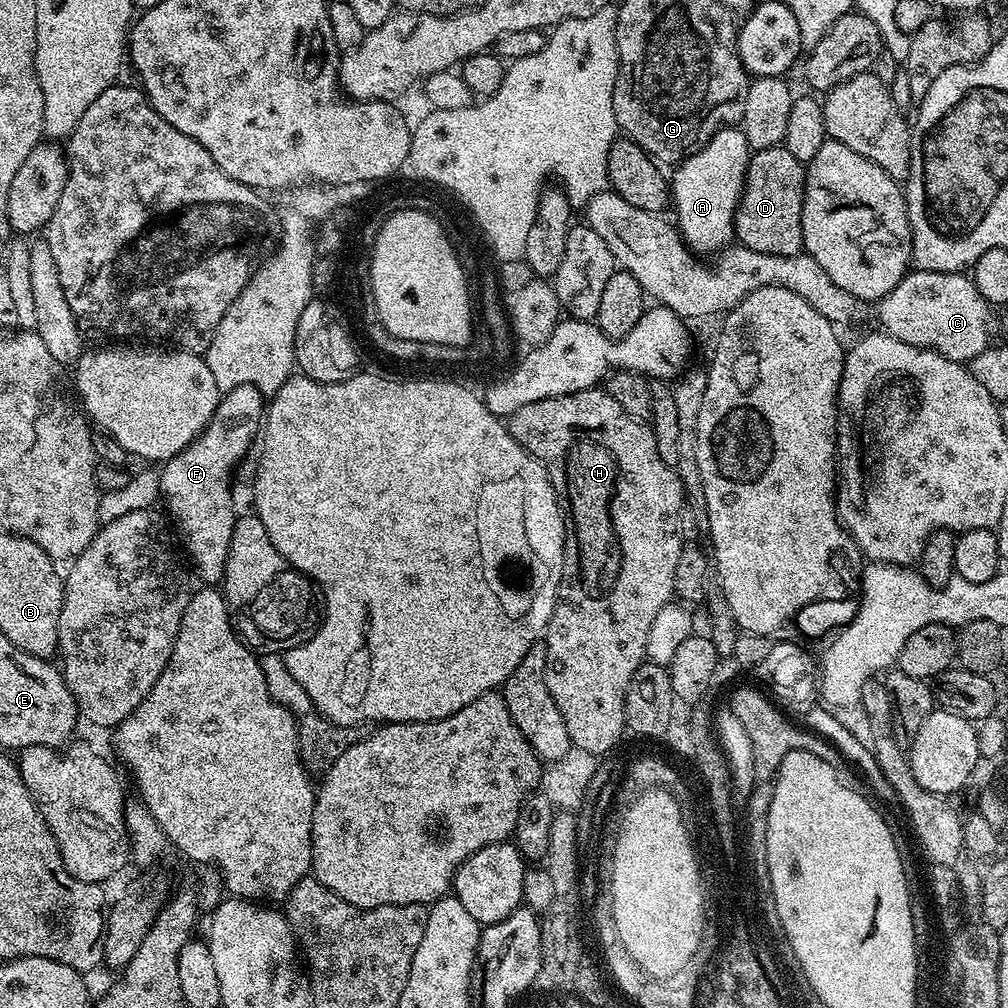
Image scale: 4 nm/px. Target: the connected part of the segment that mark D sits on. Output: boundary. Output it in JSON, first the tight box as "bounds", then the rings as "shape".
{"bounds":[734,146,806,255],"shape":[[[783,146],[758,149],[748,158],[744,192],[736,207],[734,236],[745,248],[763,254],[798,255],[804,252],[802,210],[806,168]]]}

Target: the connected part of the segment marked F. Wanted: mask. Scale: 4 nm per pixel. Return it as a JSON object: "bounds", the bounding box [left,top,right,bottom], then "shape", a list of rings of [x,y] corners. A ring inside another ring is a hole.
{"bounds":[158,431,252,586],"shape":[[[204,431],[194,442],[190,442],[190,446],[186,446],[186,450],[182,450],[174,458],[163,461],[161,468],[164,469],[159,469],[158,472],[160,494],[163,503],[168,503],[167,515],[174,521],[174,528],[178,536],[178,531],[180,531],[188,556],[196,563],[197,574],[204,579],[201,581],[208,586],[219,585],[224,579],[230,538],[234,534],[234,522],[238,515],[236,504],[232,501],[232,471],[239,466],[240,459],[247,454],[248,447],[252,444],[252,436],[248,432],[212,431]]]}

